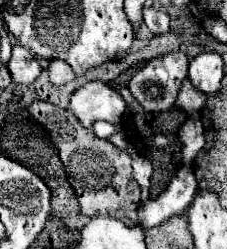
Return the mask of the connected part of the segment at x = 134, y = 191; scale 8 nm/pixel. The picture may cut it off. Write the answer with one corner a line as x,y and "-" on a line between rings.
34,102
28,112
44,124
52,142
60,150
60,160
68,174
68,182
76,190
78,204
86,216
110,216
126,222
126,226
138,226
138,206
140,206
140,186
132,178
132,158
128,150
114,146
110,140
98,138
94,132
86,130
74,114
68,110
48,104

